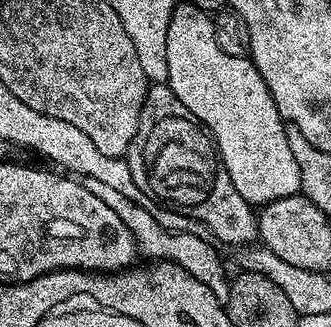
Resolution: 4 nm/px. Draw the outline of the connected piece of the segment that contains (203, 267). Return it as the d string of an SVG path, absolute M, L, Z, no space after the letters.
M82 176L80 181L84 188L91 190L91 194L95 194L95 198L99 198L105 205L111 206L111 210L115 210L115 214L119 214L119 218L123 218L123 226L127 226L127 230L131 230L138 249L144 255L146 252L147 255L154 256L152 258L154 261L177 264L183 270L187 270L187 274L191 274L191 278L199 278L199 282L203 282L203 286L207 286L207 290L211 290L211 294L215 294L217 300L228 301L231 280L228 275L225 277L221 256L216 252L218 249L208 239L196 237L191 233L172 232L162 228L143 206L131 202L131 198L119 194L119 190L115 190L112 186L98 182L96 178Z

